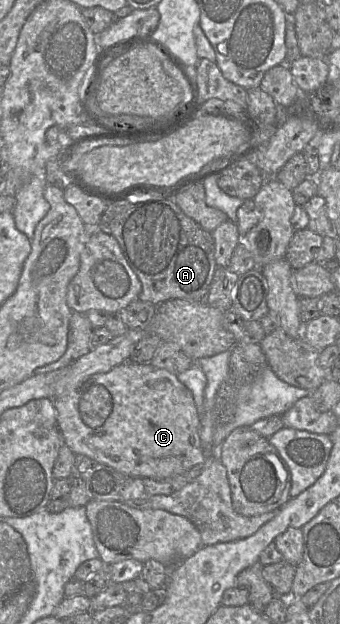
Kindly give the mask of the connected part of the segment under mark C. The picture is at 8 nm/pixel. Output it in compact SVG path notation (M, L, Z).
M132 361L124 362L108 372L97 373L82 382L73 392L55 398L57 425L61 432L63 443L75 454L83 454L97 463L105 464L130 477L164 479L182 474L193 466L205 463L207 455L204 452L200 440L200 420L197 407L191 391L182 384L176 375L165 370L154 367L151 363L138 364Z

